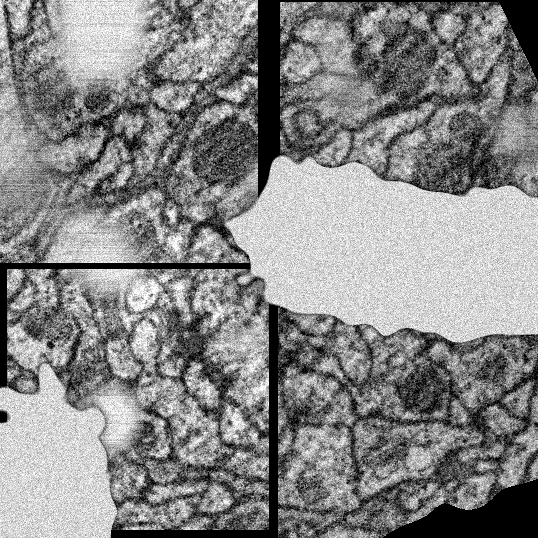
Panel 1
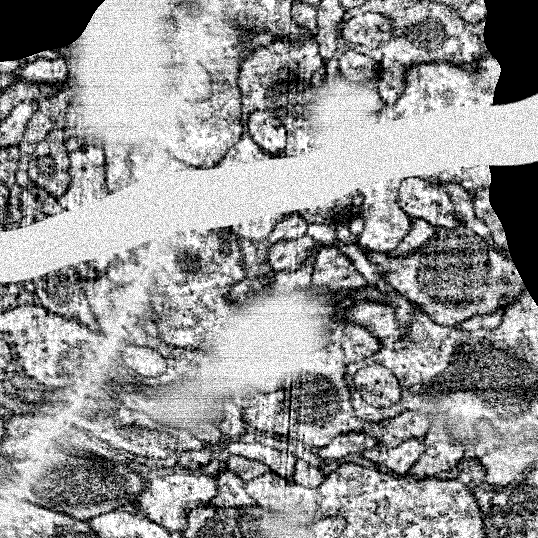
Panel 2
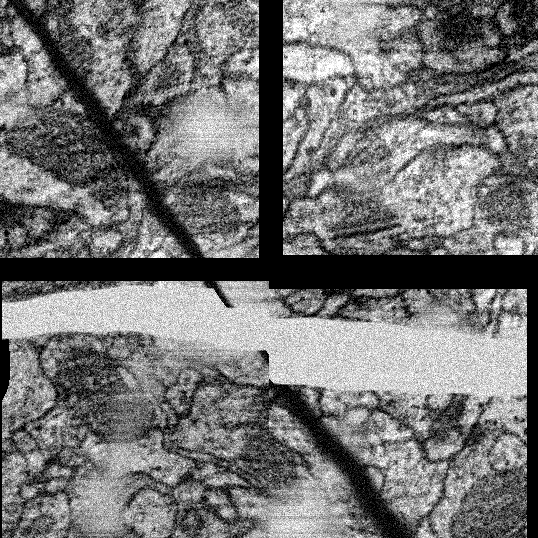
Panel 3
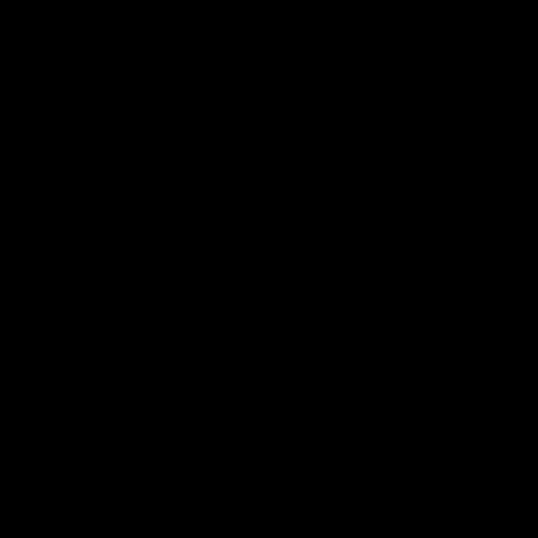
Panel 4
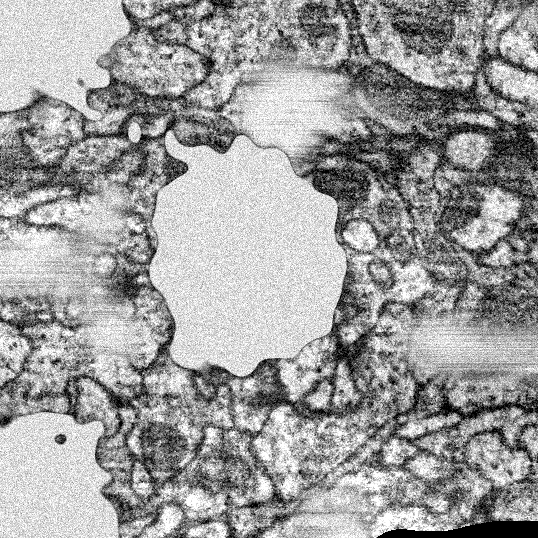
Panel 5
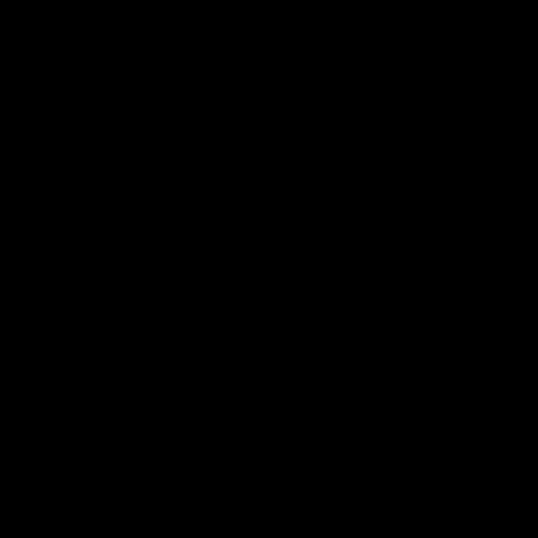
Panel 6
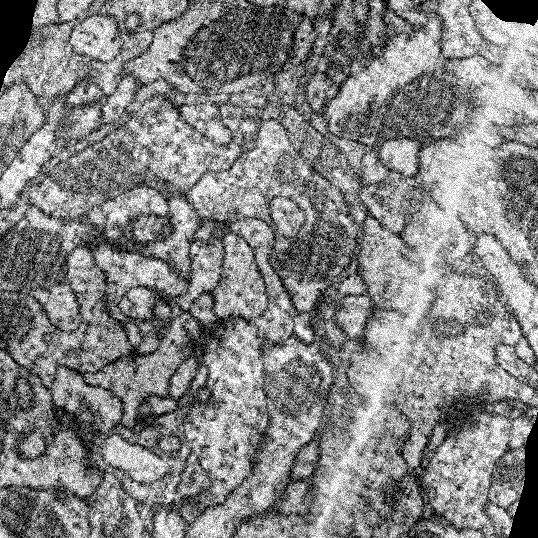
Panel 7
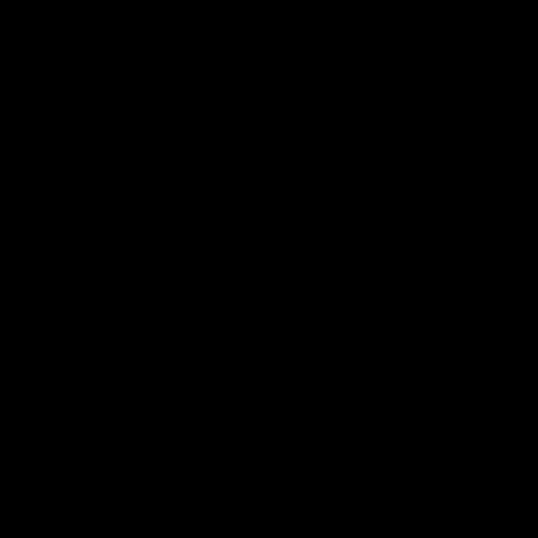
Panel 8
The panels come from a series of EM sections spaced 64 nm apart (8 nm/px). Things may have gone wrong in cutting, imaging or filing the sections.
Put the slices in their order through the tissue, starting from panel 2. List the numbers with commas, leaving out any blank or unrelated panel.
2, 1, 5, 7, 3

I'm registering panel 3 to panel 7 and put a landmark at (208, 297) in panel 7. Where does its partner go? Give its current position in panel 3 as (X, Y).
(300, 300)

